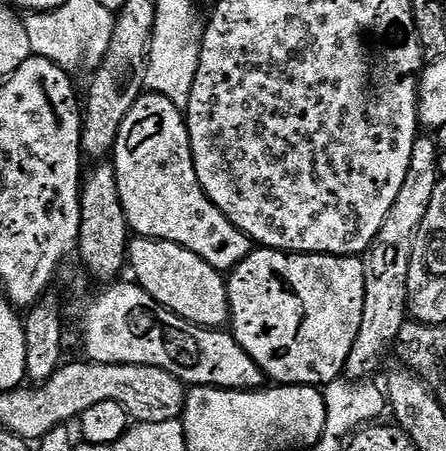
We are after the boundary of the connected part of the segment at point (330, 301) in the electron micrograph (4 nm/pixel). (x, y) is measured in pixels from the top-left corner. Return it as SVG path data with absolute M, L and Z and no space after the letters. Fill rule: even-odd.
M252 249L251 255L241 260L227 278L230 333L235 335L237 344L253 356L272 383L324 388L347 369L349 352L353 352L353 344L361 328L361 312L365 308L366 271L364 259L359 256Z

